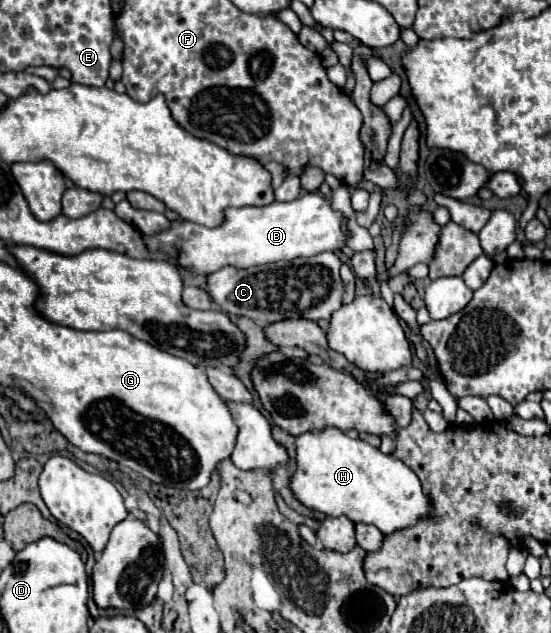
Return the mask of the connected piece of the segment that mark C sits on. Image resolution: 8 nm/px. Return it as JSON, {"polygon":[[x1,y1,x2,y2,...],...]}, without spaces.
{"polygon":[[323,252,309,258,281,260,281,264,261,264,253,268,221,268,207,278,209,296,229,316,247,316,257,324,273,324,289,318,329,320,343,306,343,280,339,276,341,260,333,252]]}

